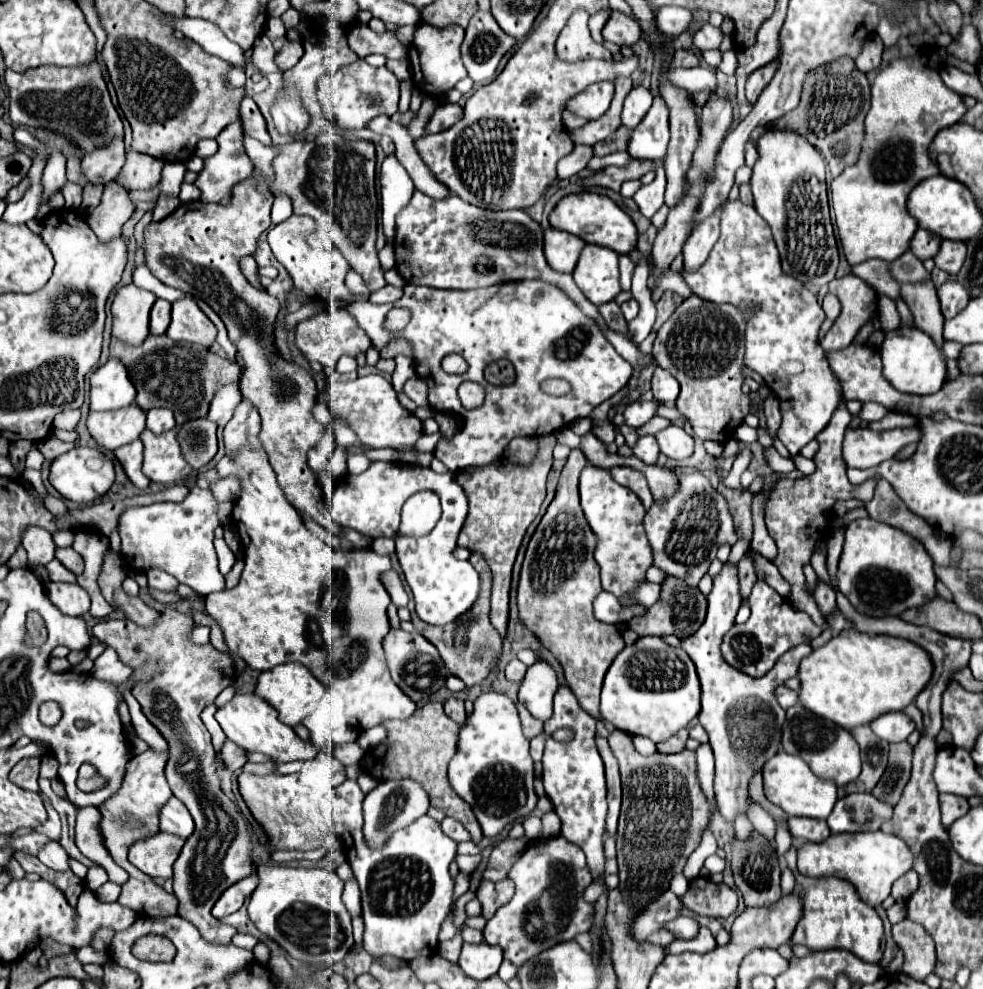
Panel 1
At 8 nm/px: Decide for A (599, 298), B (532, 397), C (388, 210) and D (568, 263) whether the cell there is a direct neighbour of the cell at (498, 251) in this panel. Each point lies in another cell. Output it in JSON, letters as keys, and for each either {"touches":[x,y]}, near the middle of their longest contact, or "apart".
{"A":{"touches":[582,292]},"B":{"touches":[543,281]},"C":{"touches":[400,212]},"D":{"touches":[547,260]}}

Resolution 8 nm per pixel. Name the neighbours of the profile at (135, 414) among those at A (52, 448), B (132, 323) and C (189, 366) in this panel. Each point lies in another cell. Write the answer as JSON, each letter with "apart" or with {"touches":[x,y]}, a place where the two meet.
{"A":"apart","B":"apart","C":{"touches":[140,407]}}

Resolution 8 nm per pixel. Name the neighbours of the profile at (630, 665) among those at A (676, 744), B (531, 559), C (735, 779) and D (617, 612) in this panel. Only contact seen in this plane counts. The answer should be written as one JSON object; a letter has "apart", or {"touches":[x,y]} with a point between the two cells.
{"A":{"touches":[671,734]},"B":{"touches":[603,680]},"C":{"touches":[697,677]},"D":"apart"}

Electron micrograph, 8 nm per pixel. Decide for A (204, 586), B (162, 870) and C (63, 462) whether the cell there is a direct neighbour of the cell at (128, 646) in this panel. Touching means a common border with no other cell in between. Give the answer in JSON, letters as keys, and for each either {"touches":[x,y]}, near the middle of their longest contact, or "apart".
{"A":"apart","B":{"touches":[176,859]},"C":"apart"}

